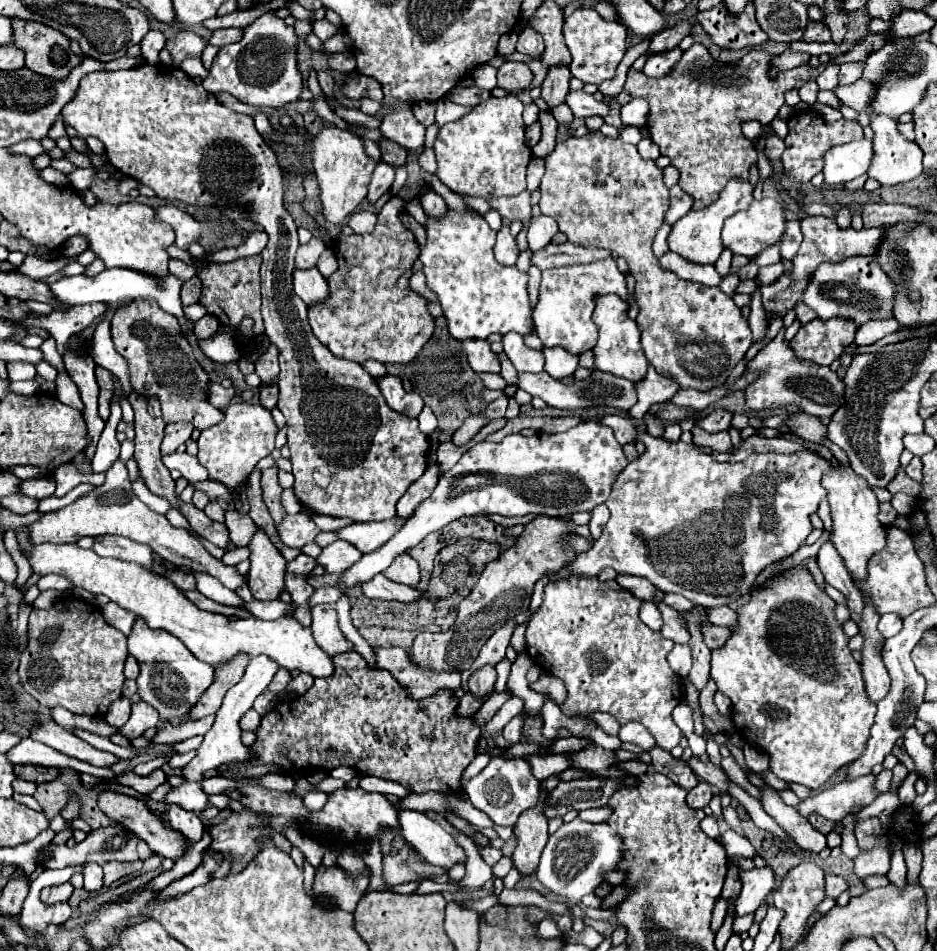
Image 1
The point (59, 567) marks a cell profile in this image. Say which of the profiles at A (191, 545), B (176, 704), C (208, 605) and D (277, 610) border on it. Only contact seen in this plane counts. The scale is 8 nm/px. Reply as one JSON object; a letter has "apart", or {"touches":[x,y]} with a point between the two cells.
{"A":{"touches":[45,542]},"B":{"touches":[179,640]},"C":{"touches":[201,608]},"D":{"touches":[267,620]}}

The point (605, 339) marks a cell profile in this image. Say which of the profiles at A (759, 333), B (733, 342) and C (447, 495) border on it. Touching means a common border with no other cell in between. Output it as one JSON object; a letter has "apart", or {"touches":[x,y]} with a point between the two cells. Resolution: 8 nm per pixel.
{"A":"apart","B":{"touches":[641,343]},"C":"apart"}

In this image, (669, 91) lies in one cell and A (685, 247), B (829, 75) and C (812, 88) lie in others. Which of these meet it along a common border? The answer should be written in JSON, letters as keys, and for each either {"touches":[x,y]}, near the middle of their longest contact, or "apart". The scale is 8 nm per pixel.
{"A":{"touches":[720,192]},"B":{"touches":[820,72]},"C":{"touches":[806,82]}}

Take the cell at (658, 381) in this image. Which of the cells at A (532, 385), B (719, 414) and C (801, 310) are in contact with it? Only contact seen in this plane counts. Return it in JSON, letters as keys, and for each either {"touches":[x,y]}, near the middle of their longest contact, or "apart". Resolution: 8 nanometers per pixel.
{"A":{"touches":[636,397]},"B":"apart","C":"apart"}

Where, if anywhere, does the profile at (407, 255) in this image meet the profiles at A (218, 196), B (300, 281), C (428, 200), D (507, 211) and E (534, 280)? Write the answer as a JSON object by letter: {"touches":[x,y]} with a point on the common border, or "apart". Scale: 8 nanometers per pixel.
{"A":{"touches":[323,344]},"B":{"touches":[325,297]},"C":"apart","D":"apart","E":"apart"}

